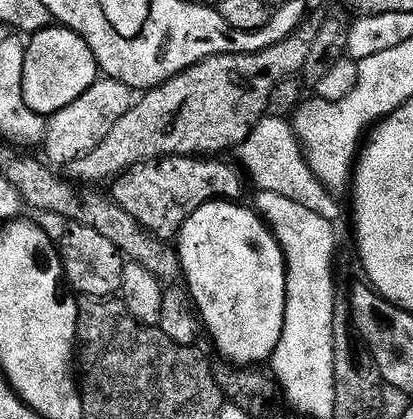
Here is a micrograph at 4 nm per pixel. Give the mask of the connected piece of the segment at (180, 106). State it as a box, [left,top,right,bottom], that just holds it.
[68,21,318,185]

